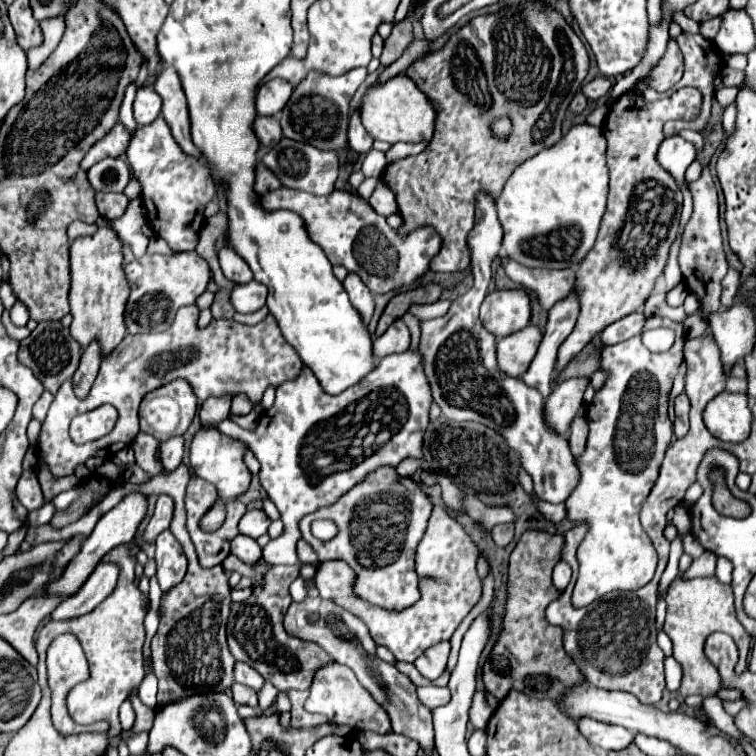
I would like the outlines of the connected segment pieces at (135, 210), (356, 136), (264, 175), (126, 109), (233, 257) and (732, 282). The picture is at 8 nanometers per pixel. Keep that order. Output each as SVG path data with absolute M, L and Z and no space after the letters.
M134 199L128 205L126 213L110 223L112 229L122 237L122 241L130 243L130 249L134 251L136 257L142 257L146 253L146 245L148 245L148 237L142 233L144 223L146 223L146 211L142 209L140 199Z
M358 109L352 113L350 117L350 133L348 133L348 141L350 141L350 147L356 151L356 153L366 153L372 149L372 137L366 133L364 125L362 125L362 119L358 115Z
M258 163L256 165L256 185L254 185L256 193L262 195L262 193L274 191L274 189L280 189L280 187L282 187L282 183L278 181L278 177L270 169L266 169L262 163Z
M130 83L126 87L126 95L124 95L124 101L122 101L122 107L120 107L120 121L126 125L126 129L134 131L136 129L136 121L134 121L134 115L132 115L132 101L134 101L134 97L130 95L130 89L138 89L136 83Z
M230 247L220 249L220 267L226 279L232 283L250 283L254 279L246 261L240 255L236 255Z
M728 269L724 281L722 281L722 307L730 307L734 301L734 295L740 285L740 273L734 269Z

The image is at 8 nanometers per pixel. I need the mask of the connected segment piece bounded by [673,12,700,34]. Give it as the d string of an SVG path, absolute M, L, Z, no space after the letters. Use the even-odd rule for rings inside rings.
M683 12L674 13L673 20L681 27L683 31L692 34L699 34L700 24L688 18Z

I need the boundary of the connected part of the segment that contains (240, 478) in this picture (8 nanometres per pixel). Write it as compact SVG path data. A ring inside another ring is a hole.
M200 429L190 443L190 469L194 471L196 477L210 481L218 489L218 501L210 509L210 513L206 513L202 519L204 529L218 529L226 517L226 502L238 497L240 493L244 493L250 485L250 471L242 461L244 447L246 447L244 441L236 441L228 435L222 435L212 429Z

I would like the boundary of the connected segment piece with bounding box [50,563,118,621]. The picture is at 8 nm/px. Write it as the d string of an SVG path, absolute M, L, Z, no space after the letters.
M100 563L88 577L86 585L82 585L76 595L62 599L50 617L62 621L62 619L80 617L92 611L98 603L102 603L114 591L116 583L118 583L118 565Z

